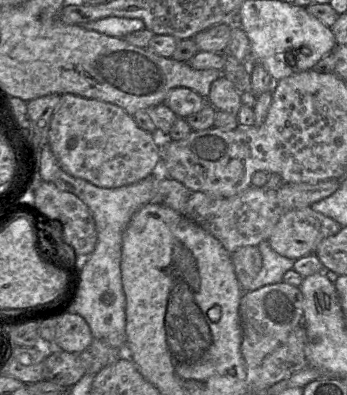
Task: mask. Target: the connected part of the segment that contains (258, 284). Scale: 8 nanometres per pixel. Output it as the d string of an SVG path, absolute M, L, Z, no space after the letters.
M268 241L260 242L257 247L262 255L262 268L250 284L248 291L282 282L284 274L293 268L295 262L276 253Z

